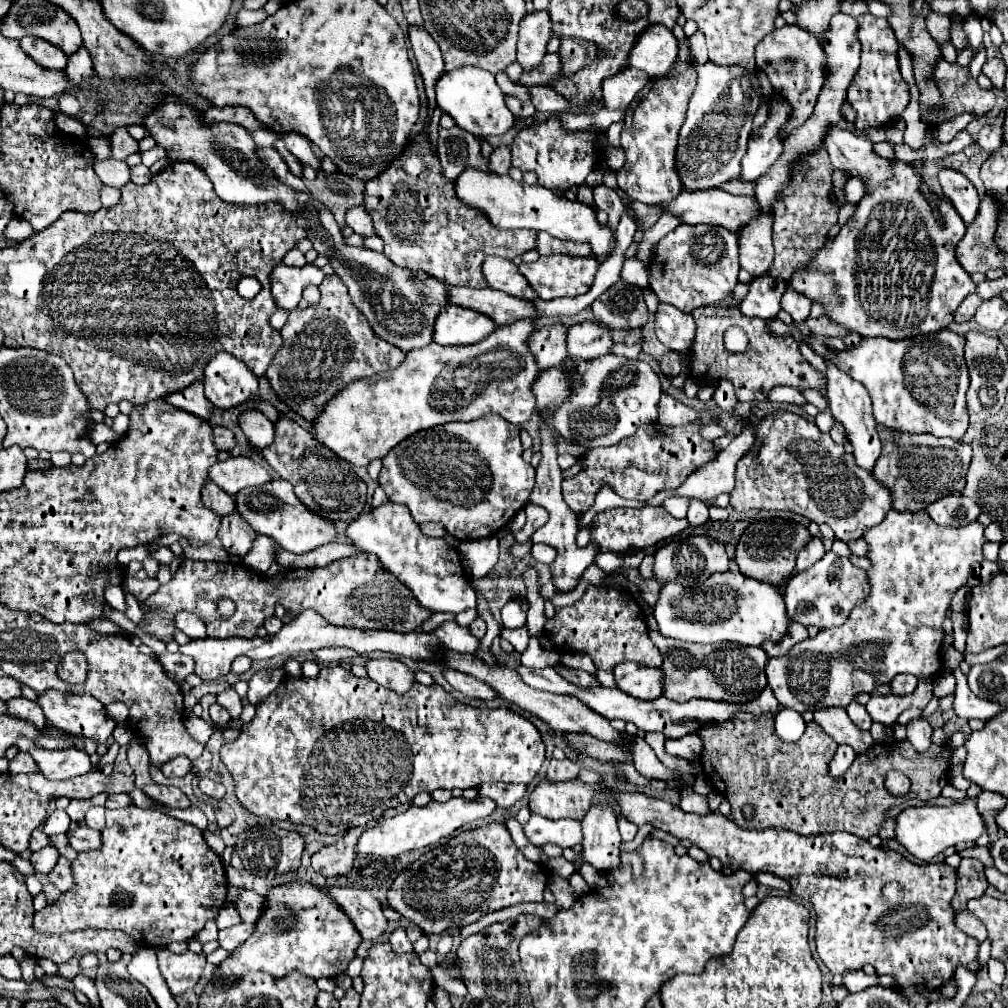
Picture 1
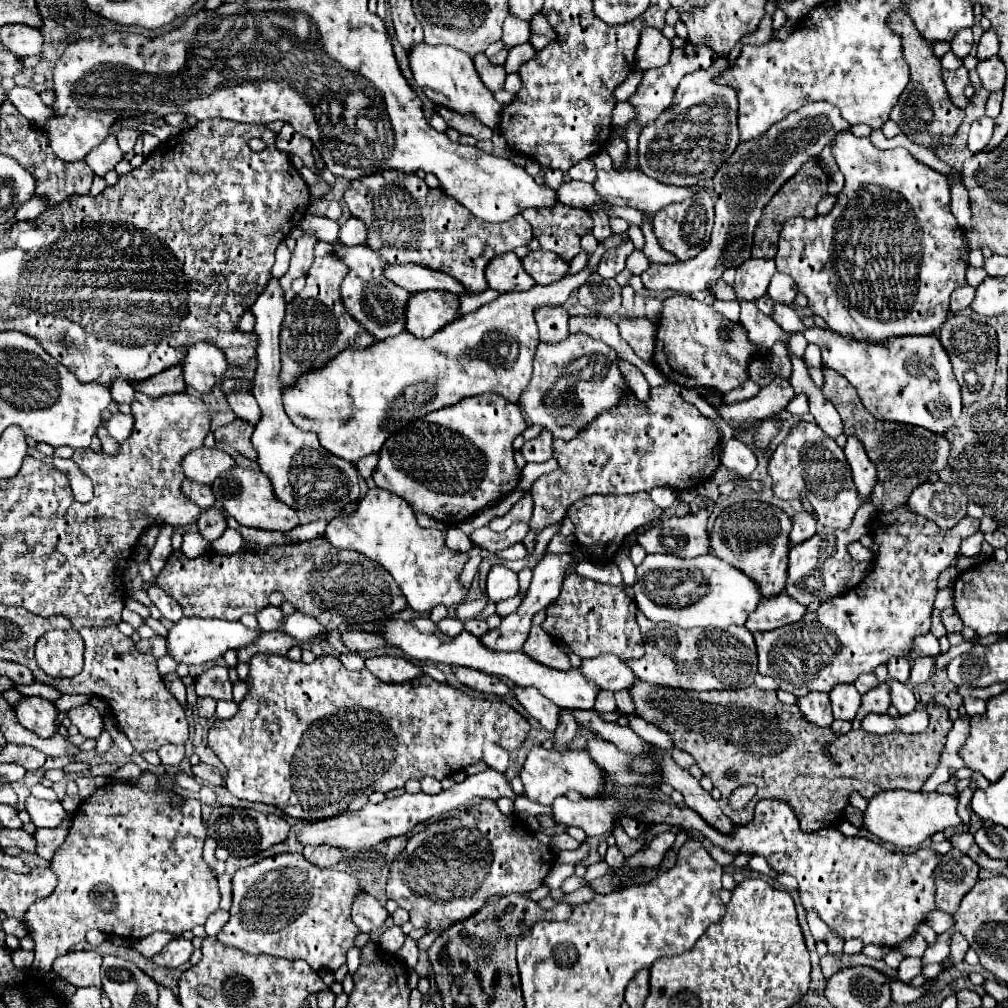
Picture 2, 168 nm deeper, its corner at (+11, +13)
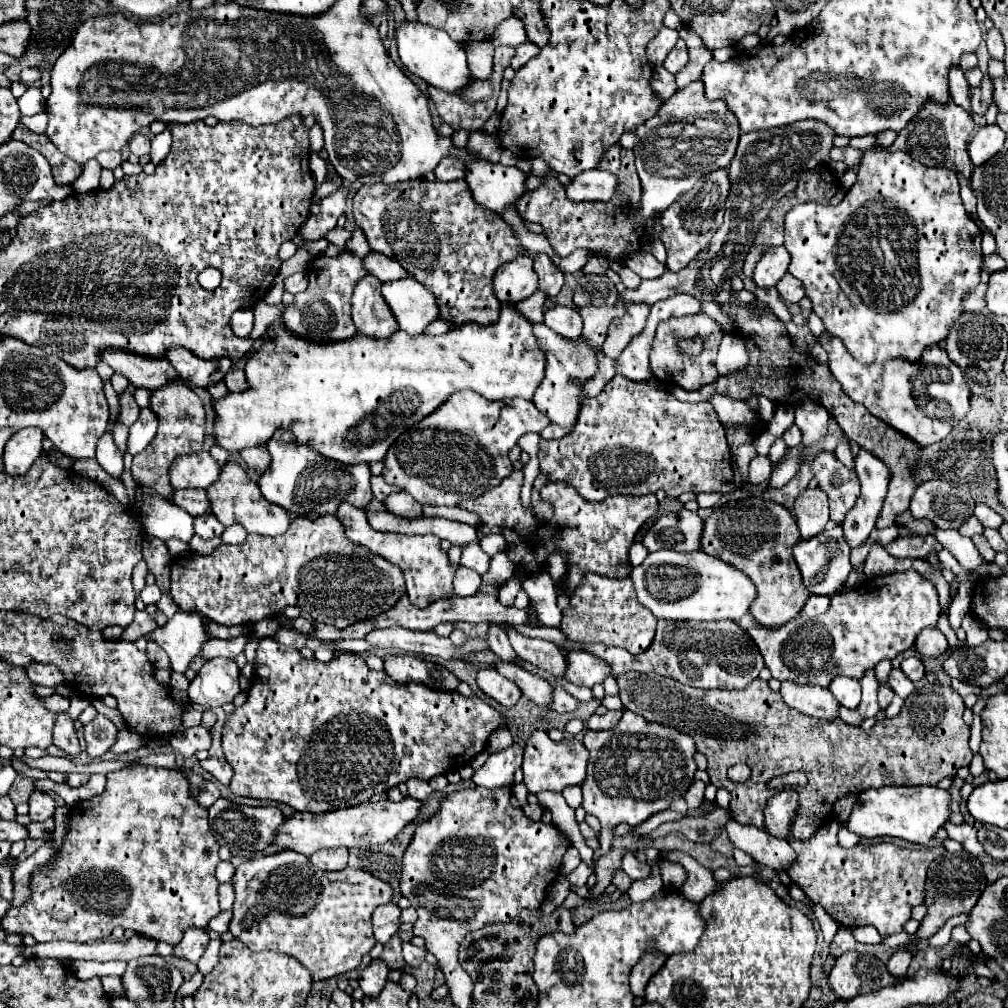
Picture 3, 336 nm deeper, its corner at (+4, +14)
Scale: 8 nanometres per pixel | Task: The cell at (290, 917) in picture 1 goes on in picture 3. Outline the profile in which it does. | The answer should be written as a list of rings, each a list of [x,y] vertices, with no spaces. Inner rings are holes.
[[[277,852],[271,856],[243,862],[233,876],[233,888],[235,888],[235,904],[229,932],[253,952],[273,950],[293,956],[311,970],[313,980],[325,980],[355,970],[361,964],[361,958],[369,954],[369,950],[375,946],[371,930],[371,912],[377,906],[391,902],[393,894],[387,882],[381,882],[379,878],[375,878],[365,870],[353,868],[345,868],[339,872],[317,870],[311,864],[311,860],[307,856],[299,856],[299,852]]]

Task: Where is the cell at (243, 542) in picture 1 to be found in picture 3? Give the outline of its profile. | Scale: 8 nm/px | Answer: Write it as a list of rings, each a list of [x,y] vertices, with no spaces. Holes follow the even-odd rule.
[[[211,512],[195,518],[195,534],[199,534],[201,538],[217,538],[223,534],[223,530],[223,524],[219,524],[219,520],[211,516]]]

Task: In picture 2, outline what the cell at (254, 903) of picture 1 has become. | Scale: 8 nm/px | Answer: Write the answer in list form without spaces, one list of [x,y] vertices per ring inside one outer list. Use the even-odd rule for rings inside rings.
[[[166,775],[158,777],[158,791],[144,793],[134,783],[112,781],[96,789],[94,795],[84,799],[72,815],[66,841],[56,849],[52,869],[58,875],[58,885],[50,897],[36,901],[24,915],[24,925],[36,945],[32,975],[44,975],[50,971],[52,961],[66,955],[74,945],[86,939],[86,931],[100,929],[106,935],[124,939],[142,939],[154,931],[166,931],[182,935],[184,931],[204,925],[206,919],[220,909],[228,911],[232,903],[230,875],[218,877],[202,859],[202,847],[206,841],[206,827],[200,815],[200,801],[174,791],[174,781]],[[180,795],[182,805],[174,805],[172,797]]]

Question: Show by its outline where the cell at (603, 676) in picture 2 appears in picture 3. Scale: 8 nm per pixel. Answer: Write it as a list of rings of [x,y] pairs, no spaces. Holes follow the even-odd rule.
[[[569,652],[567,654],[567,672],[565,678],[577,686],[595,686],[603,684],[611,676],[611,664],[591,656],[589,652]]]

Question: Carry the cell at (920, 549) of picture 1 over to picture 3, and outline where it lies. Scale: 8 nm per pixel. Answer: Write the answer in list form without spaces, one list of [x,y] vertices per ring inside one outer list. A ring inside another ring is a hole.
[[[907,570],[901,574],[867,578],[853,590],[835,594],[827,612],[815,620],[793,620],[783,628],[751,628],[747,634],[755,640],[759,652],[765,658],[765,666],[777,680],[791,680],[795,684],[815,684],[827,688],[835,676],[849,676],[861,680],[867,670],[871,670],[879,660],[895,658],[897,654],[909,650],[923,628],[935,628],[939,620],[939,594],[937,588],[921,578],[919,572]]]

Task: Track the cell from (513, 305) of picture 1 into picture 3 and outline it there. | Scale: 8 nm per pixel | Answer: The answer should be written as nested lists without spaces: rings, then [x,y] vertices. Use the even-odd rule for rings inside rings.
[[[369,252],[363,260],[365,268],[369,274],[377,276],[381,282],[389,282],[389,280],[401,280],[403,276],[411,276],[407,274],[407,270],[401,268],[401,264],[393,258],[387,258],[383,254],[377,254],[377,252]]]

